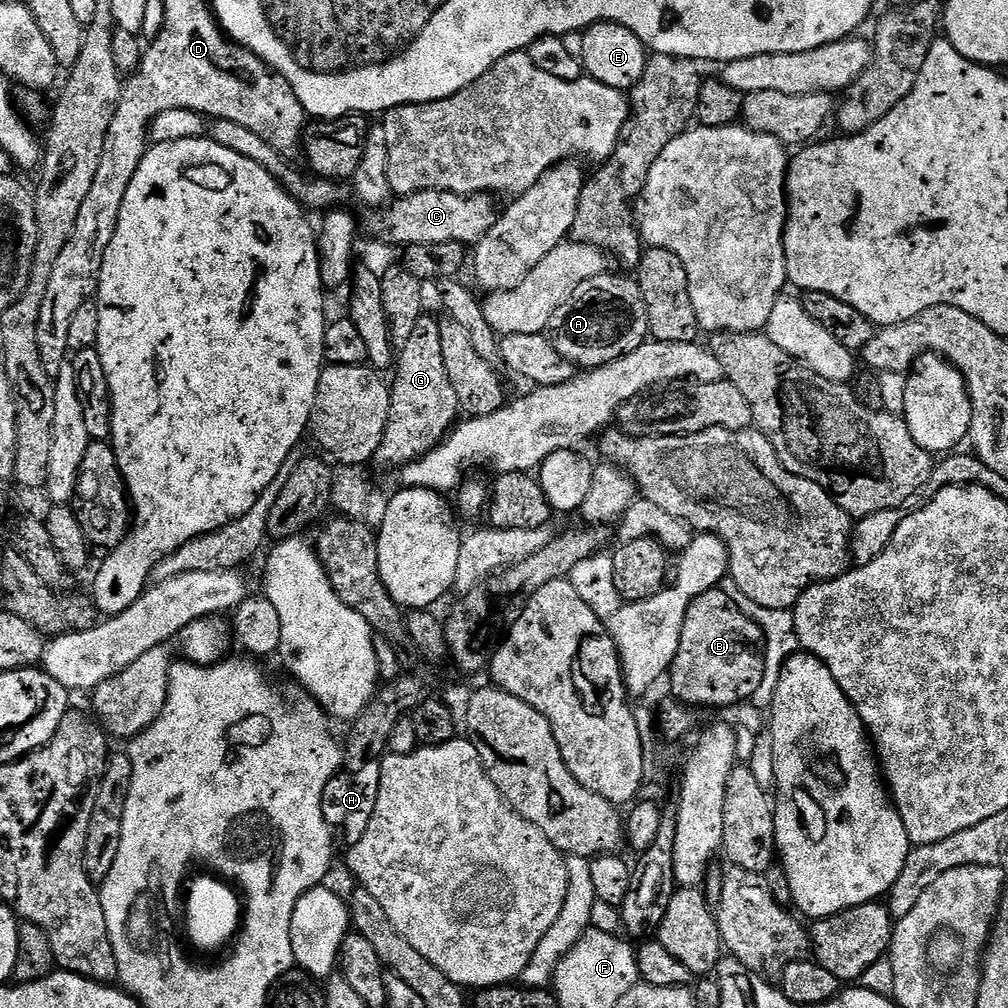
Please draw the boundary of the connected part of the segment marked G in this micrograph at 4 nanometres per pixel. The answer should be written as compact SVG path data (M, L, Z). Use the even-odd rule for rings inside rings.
M425 314L418 318L414 334L399 349L394 364L396 381L391 381L392 401L390 418L382 446L378 446L375 463L395 469L405 462L429 451L445 434L452 431L461 415L458 394L454 394L454 382L446 374L446 362L442 362L442 334L440 320Z

